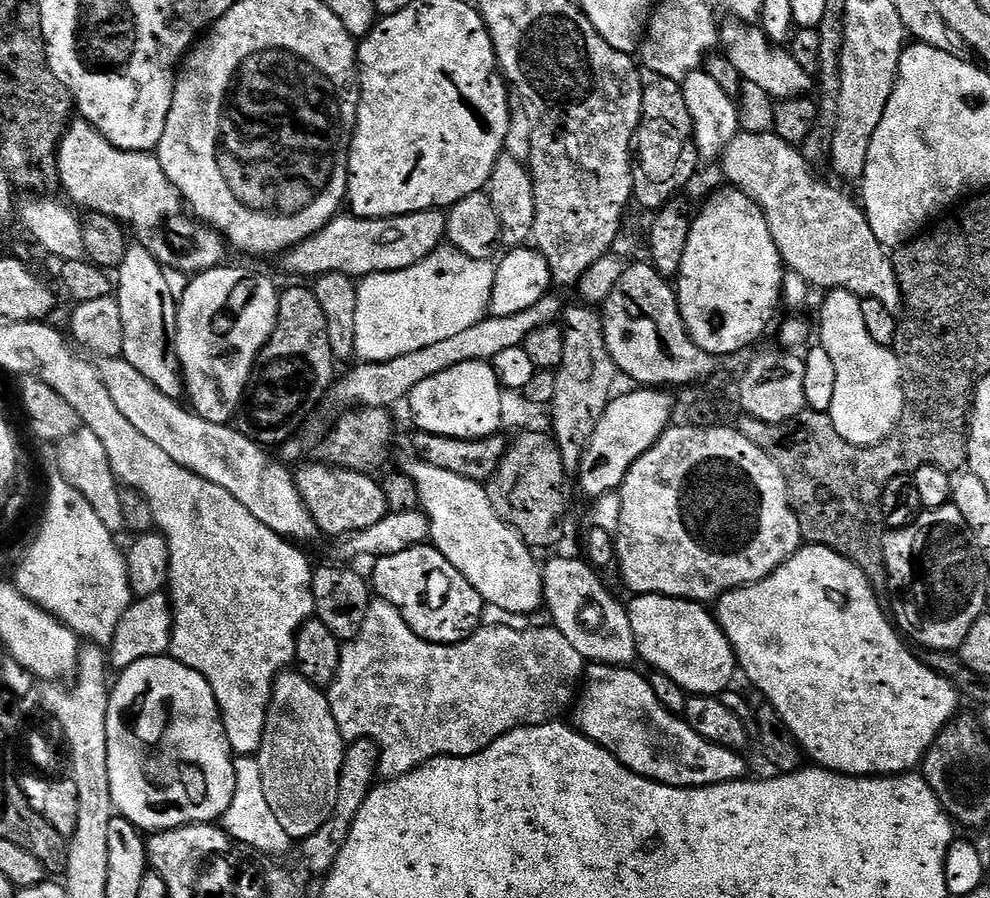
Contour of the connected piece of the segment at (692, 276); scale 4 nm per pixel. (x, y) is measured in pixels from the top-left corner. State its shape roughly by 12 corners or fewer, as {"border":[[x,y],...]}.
{"border":[[731,186],[695,213],[680,313],[717,358],[750,347],[786,275]]}

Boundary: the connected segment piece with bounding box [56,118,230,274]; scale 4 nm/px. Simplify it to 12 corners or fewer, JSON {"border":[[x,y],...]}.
{"border":[[76,118],[56,161],[77,209],[113,216],[161,268],[229,245],[188,211],[159,155]]}

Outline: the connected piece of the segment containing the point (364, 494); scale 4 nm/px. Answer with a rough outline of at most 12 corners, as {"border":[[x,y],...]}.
{"border":[[311,463],[296,489],[323,535],[388,515],[379,479]]}

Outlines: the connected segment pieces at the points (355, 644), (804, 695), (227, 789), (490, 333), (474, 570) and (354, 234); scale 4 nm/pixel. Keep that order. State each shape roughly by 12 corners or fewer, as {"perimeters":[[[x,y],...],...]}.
{"perimeters":[[[373,599],[326,689],[379,775],[573,707],[557,628],[424,640]],[[804,544],[715,601],[813,765],[921,767],[962,697]],[[171,654],[115,677],[113,809],[219,821],[236,762],[210,682]],[[547,294],[509,317],[489,315],[443,342],[360,362],[330,389],[340,410],[395,409],[462,362],[523,345],[555,324],[562,303]],[[412,458],[436,548],[487,606],[535,617],[544,574],[488,490]],[[431,208],[337,214],[288,249],[296,276],[406,270],[445,243]]]}

